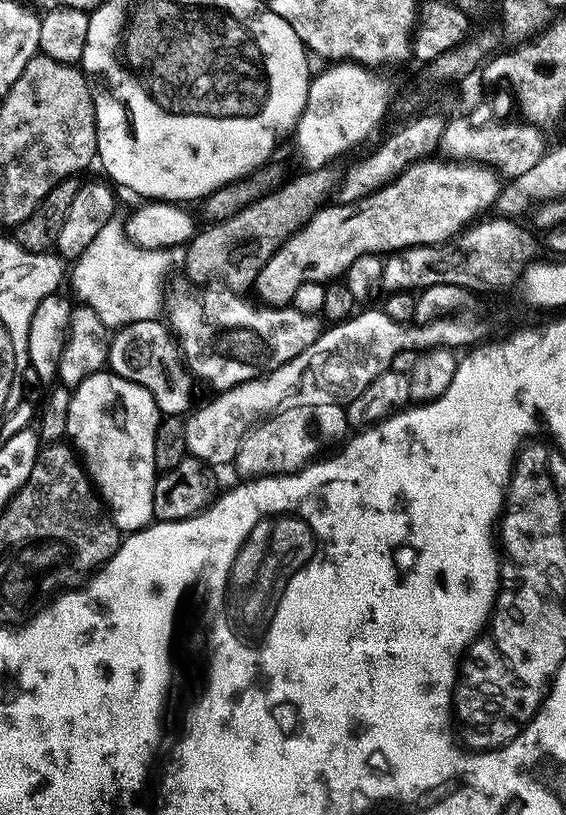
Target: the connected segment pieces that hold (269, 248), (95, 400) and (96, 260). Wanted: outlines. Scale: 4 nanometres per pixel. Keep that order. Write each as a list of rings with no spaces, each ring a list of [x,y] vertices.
[[[334,167],[303,170],[293,180],[285,179],[271,192],[250,202],[250,206],[238,210],[238,214],[204,226],[208,228],[201,227],[183,249],[184,272],[196,283],[193,285],[208,286],[219,282],[229,292],[247,293],[247,288],[249,291],[255,285],[262,266],[270,262],[272,255],[303,224],[310,222],[319,208],[333,199],[342,179],[341,169]]]
[[[103,370],[90,374],[80,385],[71,389],[71,394],[70,414],[66,414],[67,439],[74,445],[82,467],[108,515],[116,523],[116,529],[122,534],[131,534],[148,527],[154,520],[154,486],[158,475],[154,462],[154,434],[162,419],[150,390],[110,370]]]
[[[113,218],[106,222],[106,226],[102,226],[102,230],[98,230],[98,238],[94,238],[94,242],[90,242],[90,246],[86,246],[86,250],[81,254],[77,260],[71,265],[70,268],[70,284],[72,280],[72,292],[71,295],[75,297],[81,305],[90,307],[94,310],[95,314],[98,314],[102,322],[109,330],[115,330],[118,328],[125,328],[130,322],[146,322],[147,320],[155,320],[165,311],[166,300],[164,304],[164,279],[168,276],[168,267],[172,264],[172,255],[171,251],[165,250],[163,248],[142,248],[135,243],[128,236],[125,225],[118,222],[119,219]]]

